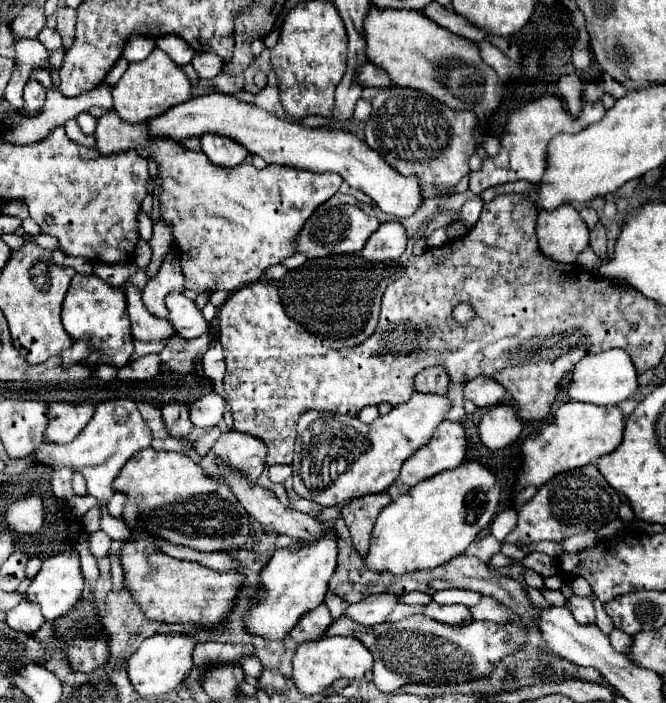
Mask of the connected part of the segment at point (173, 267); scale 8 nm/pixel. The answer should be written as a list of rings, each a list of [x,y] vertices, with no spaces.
[[[171,251],[165,257],[157,277],[147,281],[147,285],[143,289],[143,303],[145,303],[147,311],[155,317],[167,319],[165,297],[173,291],[177,291],[177,293],[183,291],[183,273],[181,273],[181,265],[179,265],[179,255],[175,251]]]

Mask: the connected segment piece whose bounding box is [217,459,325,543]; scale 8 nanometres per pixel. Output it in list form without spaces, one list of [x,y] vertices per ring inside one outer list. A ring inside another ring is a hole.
[[[219,459],[217,465],[219,465],[219,471],[221,471],[221,475],[223,475],[223,483],[233,491],[233,495],[235,495],[237,501],[245,507],[245,511],[247,511],[251,517],[255,517],[261,525],[273,525],[273,531],[275,531],[275,533],[295,535],[295,537],[303,539],[305,543],[313,543],[313,541],[323,533],[325,527],[323,527],[321,523],[317,523],[315,517],[305,515],[305,513],[301,513],[301,511],[295,511],[295,509],[291,509],[291,507],[285,507],[285,505],[275,497],[275,491],[271,491],[271,489],[267,489],[267,487],[263,487],[263,485],[251,481],[247,475],[243,475],[241,471],[235,471],[235,467],[227,465],[227,463],[221,461],[221,459]]]

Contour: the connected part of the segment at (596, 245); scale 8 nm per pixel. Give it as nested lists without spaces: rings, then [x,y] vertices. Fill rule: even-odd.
[[[601,221],[591,229],[591,247],[597,255],[605,257],[605,253],[607,253],[607,235],[605,235],[605,227],[603,227]]]

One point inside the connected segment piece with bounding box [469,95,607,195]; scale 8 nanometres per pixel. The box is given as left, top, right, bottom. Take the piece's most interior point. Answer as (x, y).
(525, 144)

